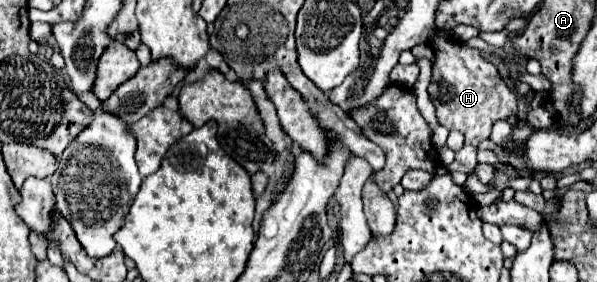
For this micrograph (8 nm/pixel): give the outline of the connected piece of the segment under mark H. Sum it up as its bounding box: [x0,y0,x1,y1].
[429,36,517,174]

